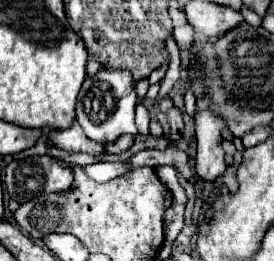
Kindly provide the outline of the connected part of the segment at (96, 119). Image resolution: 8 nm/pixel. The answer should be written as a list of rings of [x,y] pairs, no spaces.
[[[99,69],[93,77],[85,77],[83,87],[77,97],[77,121],[83,127],[85,135],[99,143],[113,143],[119,135],[137,135],[135,127],[135,81],[131,79],[129,71],[111,71],[111,69]]]

